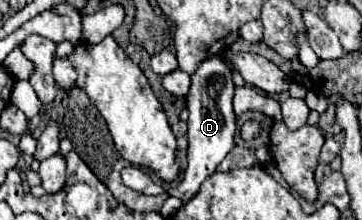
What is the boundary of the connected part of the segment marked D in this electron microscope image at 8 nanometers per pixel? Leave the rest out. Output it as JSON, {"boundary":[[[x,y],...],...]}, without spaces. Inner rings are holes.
{"boundary":[[[215,56],[215,58],[203,60],[191,80],[193,80],[193,84],[187,94],[187,108],[189,108],[187,170],[183,174],[183,180],[167,190],[169,196],[183,200],[183,204],[189,202],[199,192],[201,182],[217,170],[217,166],[223,162],[223,158],[229,154],[229,150],[235,146],[233,136],[235,136],[235,120],[237,120],[233,106],[231,106],[235,86],[233,86],[231,72],[225,66],[223,58]]]}

